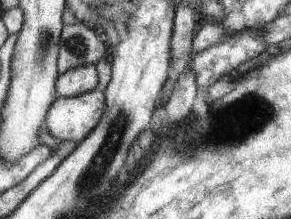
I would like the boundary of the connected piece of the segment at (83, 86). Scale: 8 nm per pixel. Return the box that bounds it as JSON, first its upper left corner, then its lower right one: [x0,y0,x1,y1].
[56,65,98,97]

